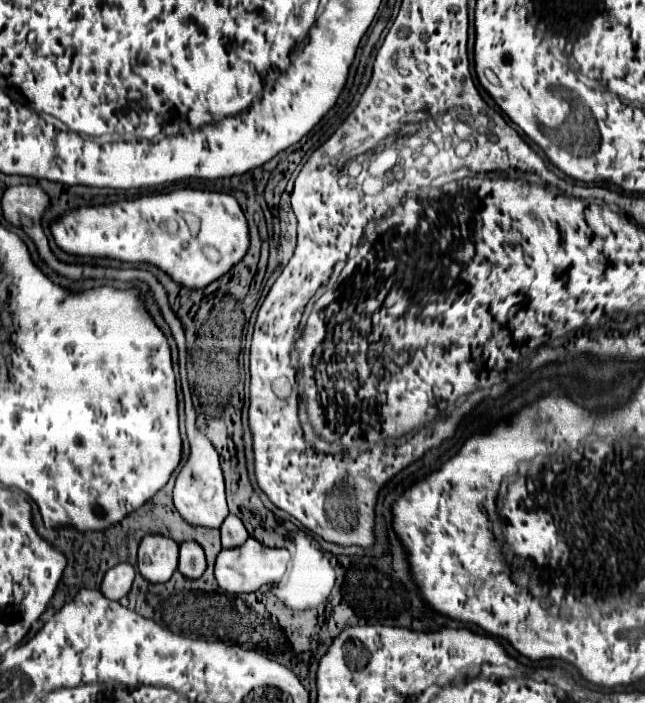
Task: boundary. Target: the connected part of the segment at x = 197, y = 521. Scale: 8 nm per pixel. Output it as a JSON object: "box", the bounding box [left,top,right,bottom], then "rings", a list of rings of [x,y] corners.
{"box":[174,385,228,527],"rings":[[[186,385],[184,391],[186,399],[186,433],[190,439],[190,459],[184,463],[184,467],[178,473],[176,487],[174,487],[174,505],[178,513],[192,525],[204,525],[204,527],[220,527],[224,517],[228,515],[226,505],[226,485],[224,485],[224,473],[220,467],[220,455],[210,443],[210,439],[198,429],[196,425],[196,407],[192,403],[192,391],[190,385]]]}

